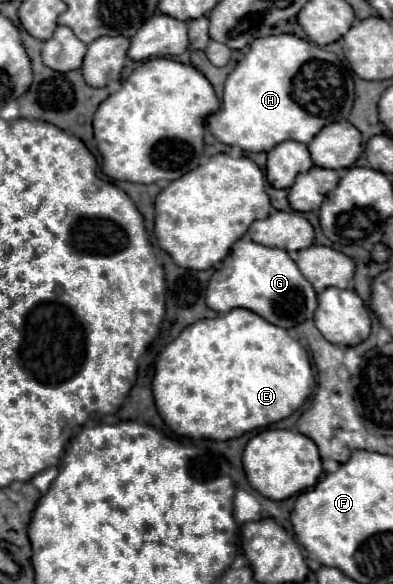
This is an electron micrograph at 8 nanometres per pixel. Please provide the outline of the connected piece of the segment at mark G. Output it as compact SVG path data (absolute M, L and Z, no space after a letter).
M237 240L223 260L223 266L215 270L207 286L207 306L215 312L229 312L233 308L247 308L261 318L281 328L293 328L309 318L317 308L317 292L301 276L297 264L285 250L265 248L251 240Z

